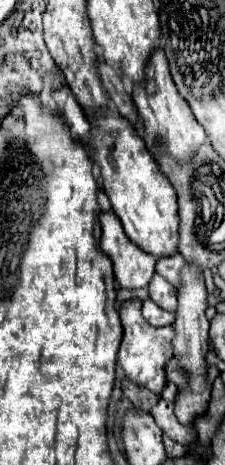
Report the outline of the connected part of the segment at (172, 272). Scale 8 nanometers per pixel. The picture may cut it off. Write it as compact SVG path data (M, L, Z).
M176 252L172 258L158 258L156 260L156 272L164 278L168 278L176 288L178 288L178 278L180 278L180 268L186 264L186 260Z

